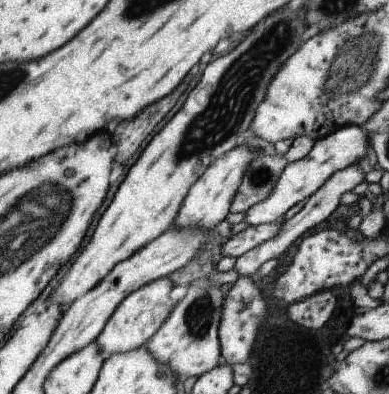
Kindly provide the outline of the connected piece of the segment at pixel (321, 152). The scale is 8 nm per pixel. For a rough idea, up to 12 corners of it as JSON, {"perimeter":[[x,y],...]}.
{"perimeter":[[354,124],[314,141],[286,164],[270,195],[247,209],[249,226],[280,221],[331,174],[366,155]]}

